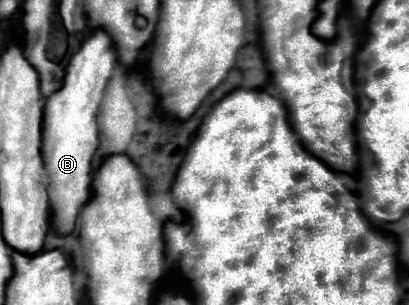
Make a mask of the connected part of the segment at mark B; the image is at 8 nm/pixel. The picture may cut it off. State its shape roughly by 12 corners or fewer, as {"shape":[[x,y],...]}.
{"shape":[[91,29],[45,103],[53,223],[91,197],[97,113],[117,51]]}

